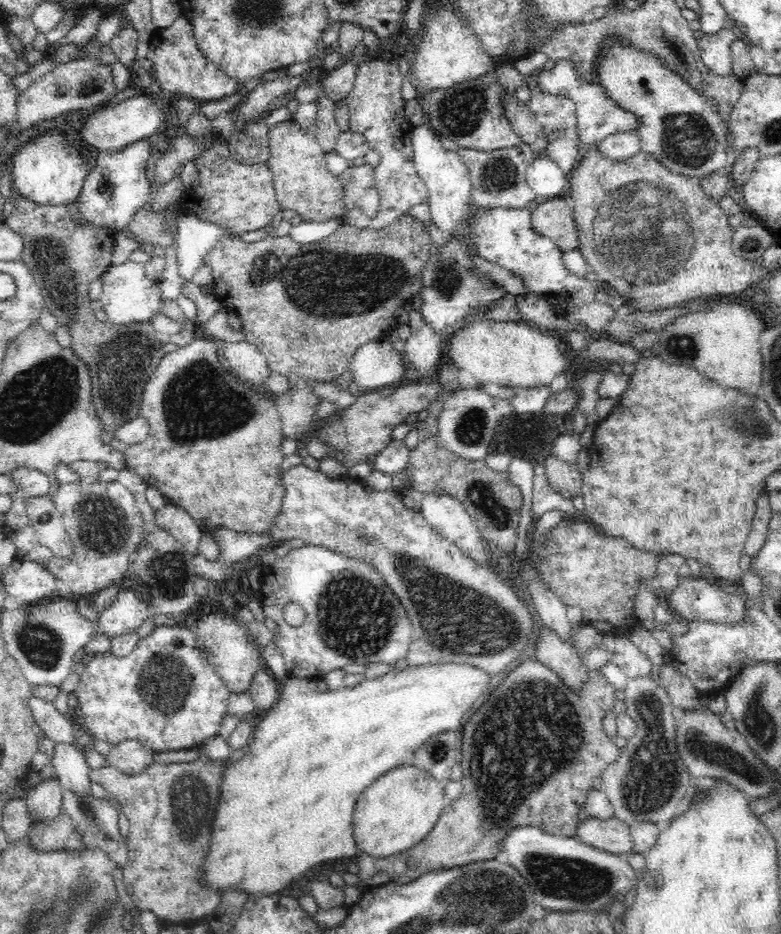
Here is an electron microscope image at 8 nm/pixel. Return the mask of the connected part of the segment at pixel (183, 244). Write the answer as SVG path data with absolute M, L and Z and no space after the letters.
M180 215L177 218L177 237L175 238L177 246L175 248L177 249L177 268L183 280L193 282L194 272L202 265L204 256L210 252L211 248L214 248L214 242L224 234L226 234L226 228L202 220L196 215Z

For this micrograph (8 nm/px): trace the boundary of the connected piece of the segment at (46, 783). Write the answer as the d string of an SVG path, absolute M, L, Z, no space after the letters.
M56 776L43 780L28 793L27 808L34 824L52 821L63 809L63 788Z

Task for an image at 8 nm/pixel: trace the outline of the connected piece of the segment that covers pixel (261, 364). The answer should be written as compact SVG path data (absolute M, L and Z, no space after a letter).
M247 341L221 343L221 349L227 369L248 385L262 386L271 376L266 358L256 345Z

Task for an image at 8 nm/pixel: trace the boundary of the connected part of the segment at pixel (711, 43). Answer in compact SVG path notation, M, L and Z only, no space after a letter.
M722 28L714 34L706 34L697 39L698 54L708 70L718 76L733 74L730 46L736 39L731 28Z

